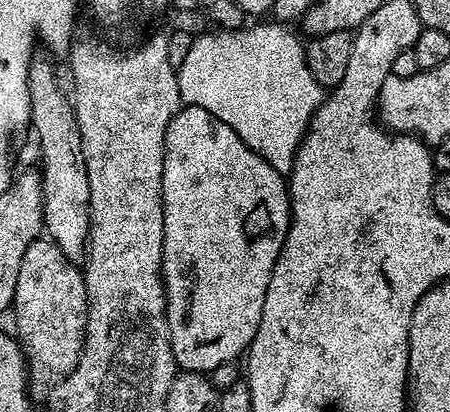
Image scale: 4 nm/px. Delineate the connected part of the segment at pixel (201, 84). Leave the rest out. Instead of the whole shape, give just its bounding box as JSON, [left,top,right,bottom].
[177,23,323,175]

